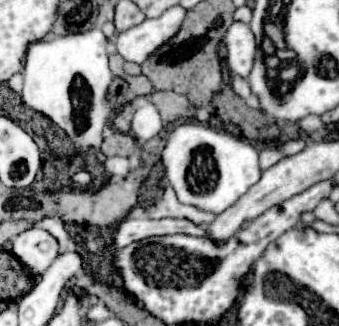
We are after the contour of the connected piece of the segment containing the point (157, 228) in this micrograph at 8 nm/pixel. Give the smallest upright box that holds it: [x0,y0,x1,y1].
[111,208,205,248]

